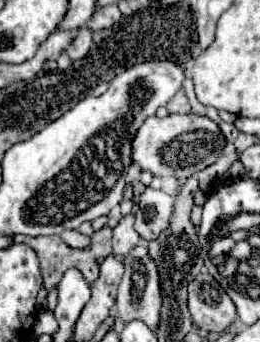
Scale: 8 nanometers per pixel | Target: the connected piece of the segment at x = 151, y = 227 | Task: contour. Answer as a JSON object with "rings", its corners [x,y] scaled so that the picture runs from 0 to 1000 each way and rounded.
{"rings":[[[562,547],[554,564],[538,570],[531,588],[531,623],[523,623],[523,675],[538,681],[538,693],[554,693],[562,705],[608,693],[608,681],[623,670],[638,670],[654,623],[662,623],[662,594],[669,582],[631,564],[631,558],[600,558],[585,547]]]}

